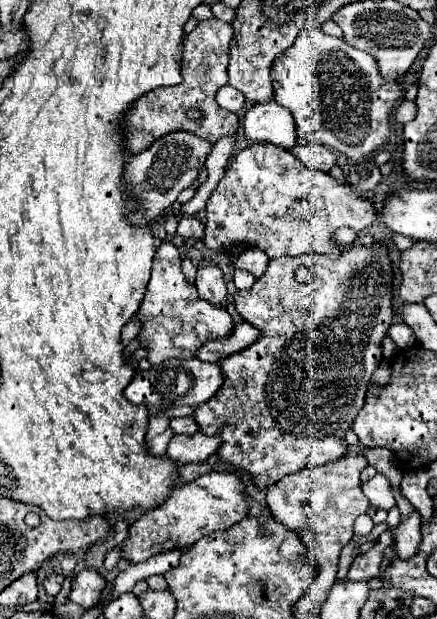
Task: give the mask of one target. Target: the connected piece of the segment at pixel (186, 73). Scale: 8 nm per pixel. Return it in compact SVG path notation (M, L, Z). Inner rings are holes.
M218 18L198 22L198 26L184 36L182 40L182 58L180 58L180 74L182 84L178 86L164 86L154 88L140 96L124 114L122 118L122 142L124 142L124 156L140 154L142 150L150 148L154 140L176 132L186 130L202 140L210 140L212 144L220 140L222 136L232 136L238 130L238 116L234 112L228 112L220 108L214 100L216 92L228 84L228 46L232 40L232 26L228 22L222 22ZM188 108L200 108L204 112L204 118L194 122L186 116Z

